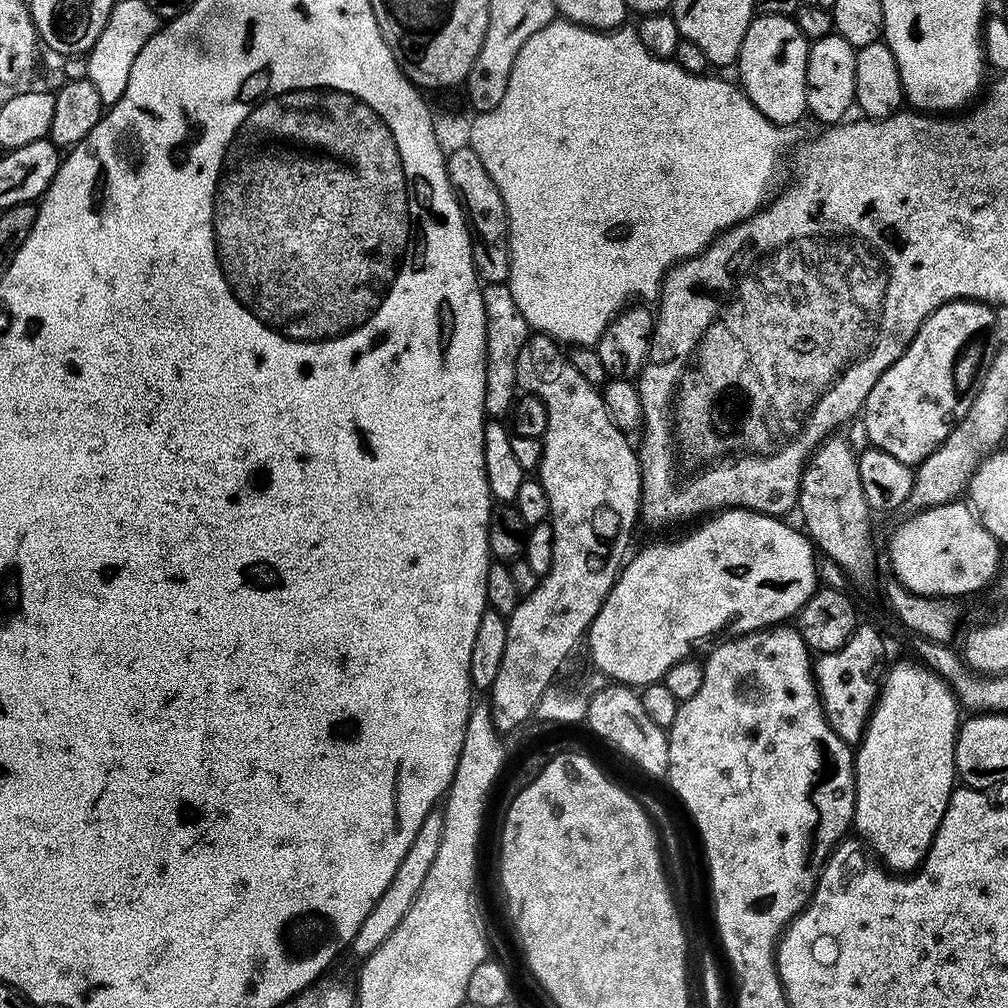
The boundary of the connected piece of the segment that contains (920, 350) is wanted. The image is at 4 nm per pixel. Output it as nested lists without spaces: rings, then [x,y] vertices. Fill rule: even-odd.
[[[951,300],[938,306],[934,314],[925,318],[910,346],[906,346],[898,362],[894,362],[894,366],[890,366],[890,370],[883,372],[878,382],[874,382],[874,390],[870,390],[866,398],[862,419],[866,424],[871,447],[885,451],[899,462],[911,466],[920,465],[928,455],[934,454],[949,434],[948,419],[956,408],[956,359],[967,346],[968,340],[995,326],[996,316],[992,312],[995,312],[993,305],[983,304],[980,300]]]

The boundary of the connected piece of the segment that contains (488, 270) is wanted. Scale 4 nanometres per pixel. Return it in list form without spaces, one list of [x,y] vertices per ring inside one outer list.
[[[471,146],[456,148],[447,153],[444,165],[448,171],[448,181],[452,192],[456,196],[461,208],[464,210],[464,218],[468,222],[468,236],[472,239],[472,261],[476,267],[476,275],[485,285],[505,283],[510,274],[510,242],[508,241],[508,211],[502,202],[502,194],[498,194],[498,186],[494,186],[494,178],[482,166],[482,158]]]

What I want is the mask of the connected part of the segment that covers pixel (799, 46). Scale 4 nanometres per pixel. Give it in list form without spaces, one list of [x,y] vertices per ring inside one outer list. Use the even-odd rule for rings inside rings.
[[[753,15],[740,47],[738,84],[771,124],[796,124],[808,112],[806,62],[809,47],[810,41],[798,30],[793,17]]]

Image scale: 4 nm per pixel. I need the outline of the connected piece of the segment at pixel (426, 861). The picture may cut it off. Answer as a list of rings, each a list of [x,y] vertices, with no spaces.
[[[434,810],[426,814],[426,822],[418,826],[418,834],[414,834],[414,842],[410,842],[410,850],[406,850],[406,858],[402,858],[402,863],[398,865],[398,870],[394,870],[394,878],[390,878],[390,886],[382,890],[382,898],[374,902],[374,910],[366,914],[362,926],[358,926],[358,934],[354,934],[350,945],[350,952],[359,958],[366,958],[398,930],[398,922],[406,918],[410,906],[414,906],[414,898],[418,898],[418,890],[422,890],[422,882],[426,882],[426,873],[430,871],[430,865],[438,855],[438,845],[442,842],[442,822],[444,821],[443,811]]]

